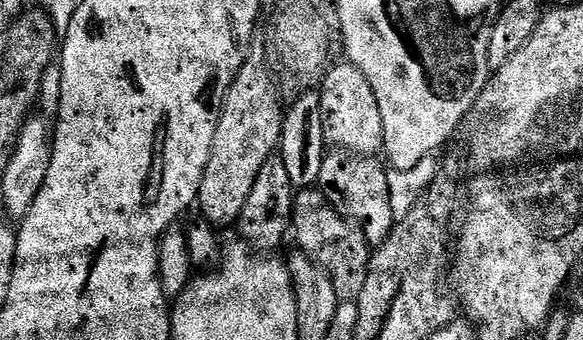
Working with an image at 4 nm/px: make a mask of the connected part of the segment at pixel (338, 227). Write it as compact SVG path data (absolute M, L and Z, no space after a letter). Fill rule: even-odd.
M318 190L295 193L292 201L291 231L296 232L299 251L316 263L332 279L337 297L356 298L368 280L370 245L363 232L346 219Z

